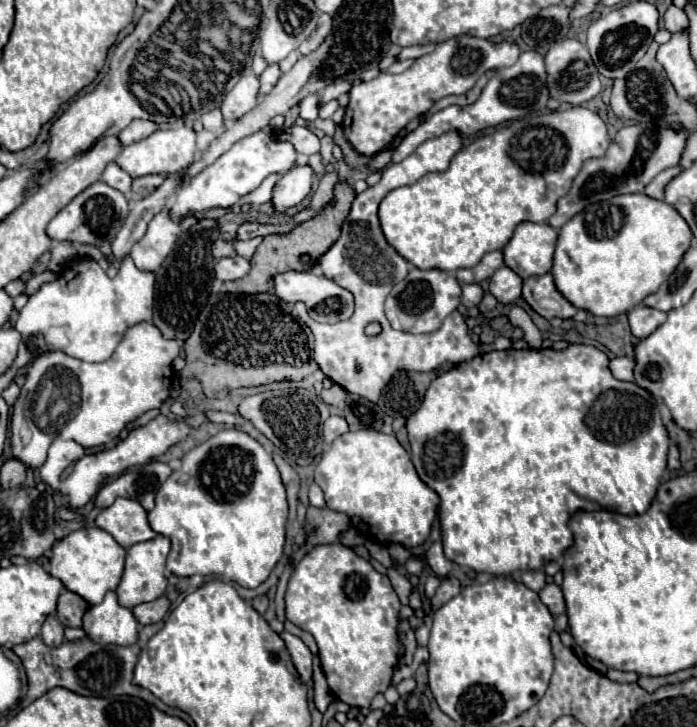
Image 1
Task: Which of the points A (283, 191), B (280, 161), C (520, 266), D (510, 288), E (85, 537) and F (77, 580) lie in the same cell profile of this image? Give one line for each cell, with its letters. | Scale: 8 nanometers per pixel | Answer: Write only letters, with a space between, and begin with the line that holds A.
A
B
C
D
E F

